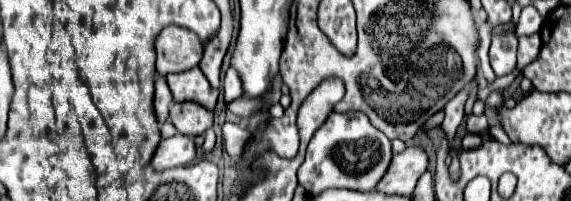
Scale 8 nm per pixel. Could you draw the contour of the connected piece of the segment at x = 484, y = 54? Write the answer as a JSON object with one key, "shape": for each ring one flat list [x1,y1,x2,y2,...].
{"shape":[[483,24,479,26,478,33,480,38,480,44,477,54,479,57,480,71,481,73,484,73,484,77,486,77,488,81,492,81,492,79,496,79,496,75,494,75,494,71,492,71,492,67,490,67,490,61,488,56,491,39,483,39]]}

